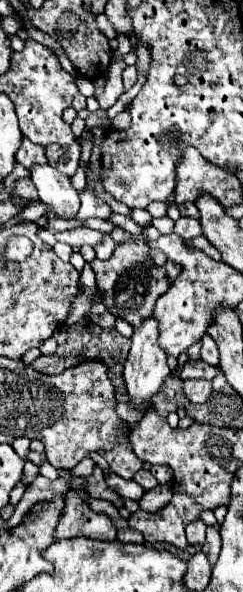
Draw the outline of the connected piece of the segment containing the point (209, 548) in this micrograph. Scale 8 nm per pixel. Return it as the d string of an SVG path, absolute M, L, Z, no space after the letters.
M207 527L207 541L203 543L201 551L209 557L211 565L215 563L215 557L219 555L219 549L221 549L221 537L219 537L219 531L215 531L213 527Z

